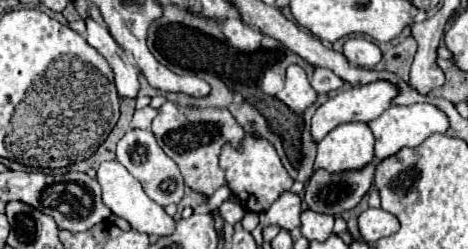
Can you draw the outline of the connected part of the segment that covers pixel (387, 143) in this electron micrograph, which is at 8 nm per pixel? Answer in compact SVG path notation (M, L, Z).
M416 103L416 105L392 105L368 125L376 137L376 153L374 153L376 161L384 161L386 157L398 153L402 147L416 147L434 133L446 133L450 127L450 121L436 105Z

